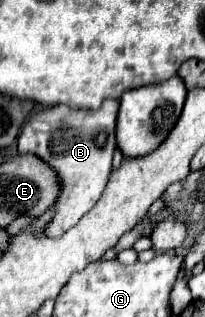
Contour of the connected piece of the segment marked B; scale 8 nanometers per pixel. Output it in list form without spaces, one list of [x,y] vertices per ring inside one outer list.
[[[116,99],[104,101],[104,105],[96,111],[70,111],[66,105],[58,105],[34,113],[22,127],[18,137],[18,153],[32,153],[40,157],[56,171],[60,181],[60,195],[56,197],[52,219],[46,225],[48,237],[60,237],[70,227],[74,227],[78,219],[94,207],[100,193],[104,191],[116,149],[116,115]]]

